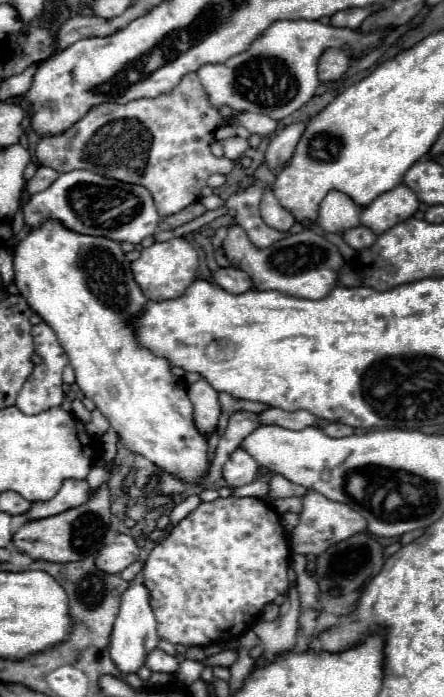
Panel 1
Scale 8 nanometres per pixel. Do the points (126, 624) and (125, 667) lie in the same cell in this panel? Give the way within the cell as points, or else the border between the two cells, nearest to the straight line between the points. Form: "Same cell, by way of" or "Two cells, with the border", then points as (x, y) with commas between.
Same cell, by way of (134, 653)

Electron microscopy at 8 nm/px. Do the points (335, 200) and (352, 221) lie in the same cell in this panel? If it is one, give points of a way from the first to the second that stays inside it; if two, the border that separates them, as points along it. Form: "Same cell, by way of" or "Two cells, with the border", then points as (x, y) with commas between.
Same cell, by way of (341, 210)

